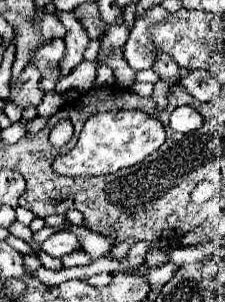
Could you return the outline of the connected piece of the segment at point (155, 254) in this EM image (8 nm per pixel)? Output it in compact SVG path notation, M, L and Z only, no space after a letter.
M151 247L149 253L147 253L147 265L149 267L157 267L157 265L163 265L163 263L167 263L167 255L161 249Z

